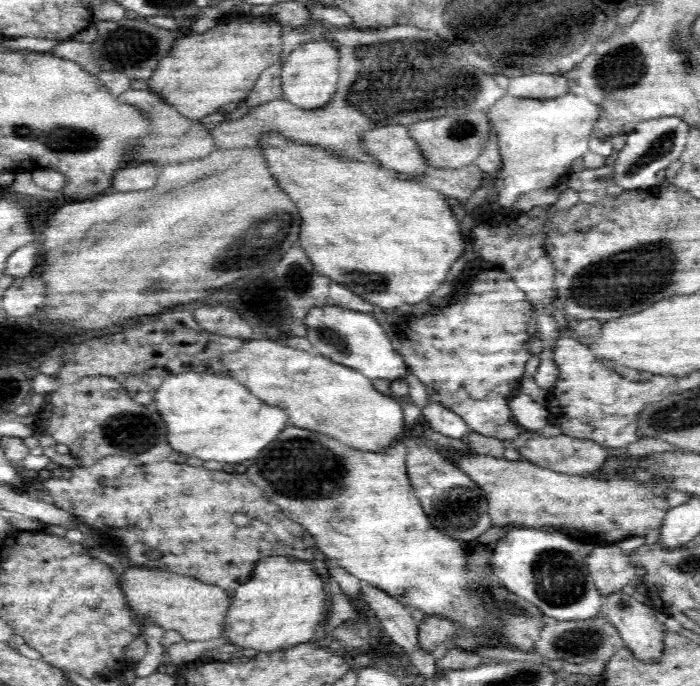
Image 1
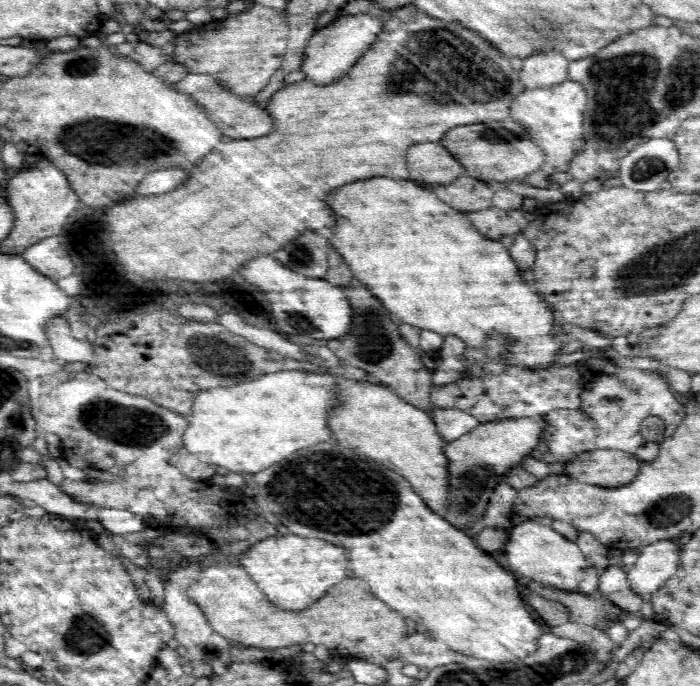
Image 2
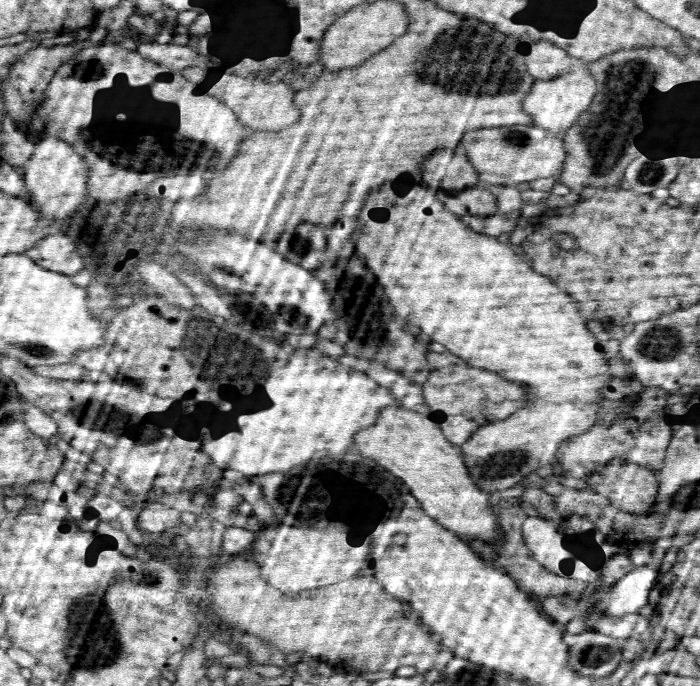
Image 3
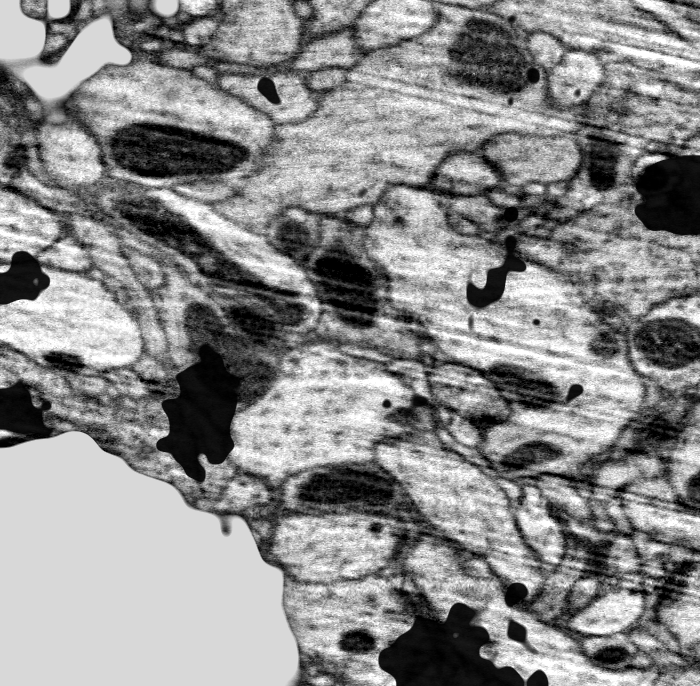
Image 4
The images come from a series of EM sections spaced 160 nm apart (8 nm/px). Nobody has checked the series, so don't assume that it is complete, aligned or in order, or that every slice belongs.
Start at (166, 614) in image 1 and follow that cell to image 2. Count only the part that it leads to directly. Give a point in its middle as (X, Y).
(353, 624)

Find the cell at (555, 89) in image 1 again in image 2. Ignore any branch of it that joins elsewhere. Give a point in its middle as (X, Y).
(545, 68)

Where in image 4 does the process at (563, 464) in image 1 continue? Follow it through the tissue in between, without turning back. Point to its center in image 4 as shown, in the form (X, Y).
(652, 506)

